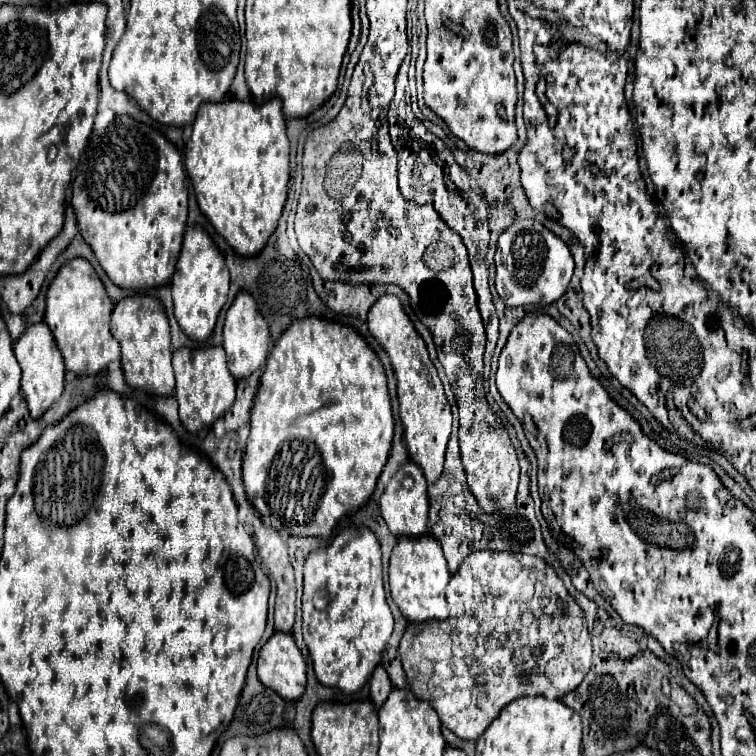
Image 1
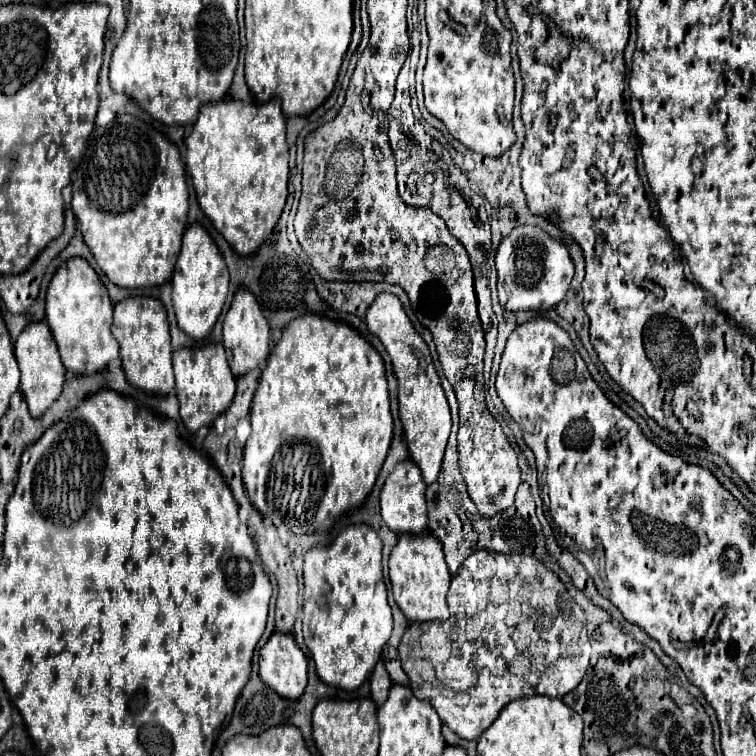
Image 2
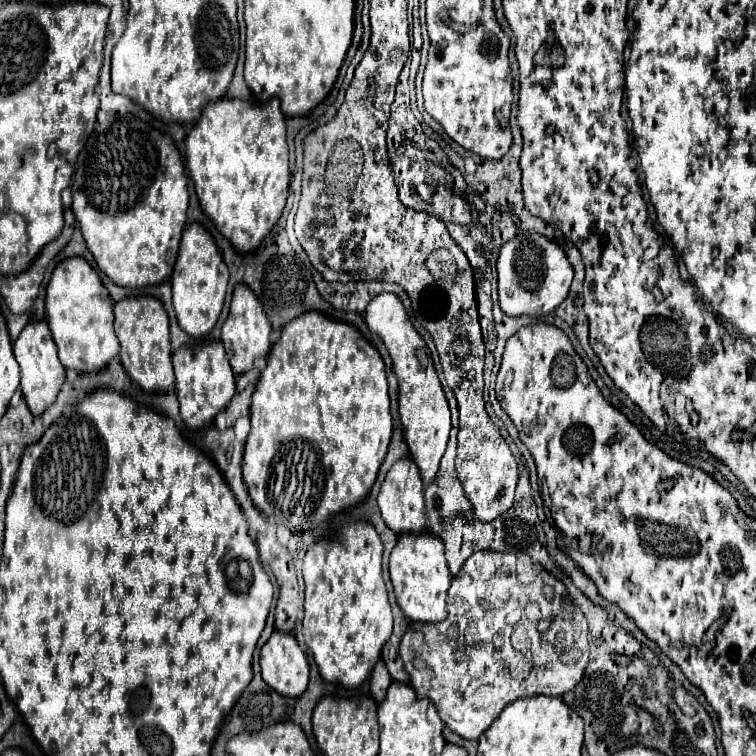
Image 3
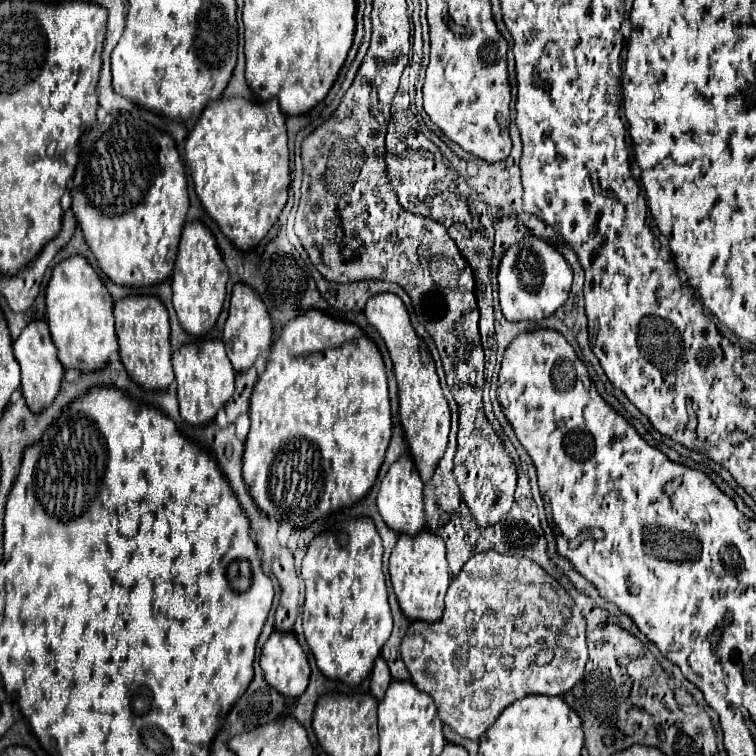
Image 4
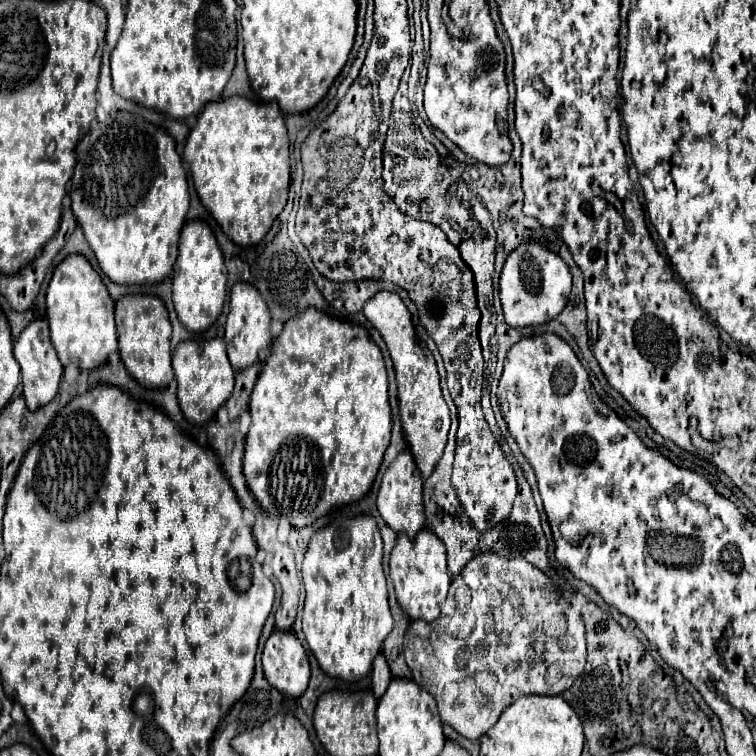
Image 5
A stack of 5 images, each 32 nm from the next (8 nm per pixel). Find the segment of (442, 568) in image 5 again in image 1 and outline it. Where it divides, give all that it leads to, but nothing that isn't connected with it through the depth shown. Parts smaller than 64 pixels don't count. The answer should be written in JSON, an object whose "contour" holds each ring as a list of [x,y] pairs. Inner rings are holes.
{"contour":[[[430,534],[420,538],[398,538],[396,548],[390,558],[390,594],[398,604],[402,616],[408,622],[428,622],[428,620],[446,620],[448,618],[448,602],[444,596],[446,584],[450,582],[450,572],[446,566],[446,558],[442,554],[442,546]]]}

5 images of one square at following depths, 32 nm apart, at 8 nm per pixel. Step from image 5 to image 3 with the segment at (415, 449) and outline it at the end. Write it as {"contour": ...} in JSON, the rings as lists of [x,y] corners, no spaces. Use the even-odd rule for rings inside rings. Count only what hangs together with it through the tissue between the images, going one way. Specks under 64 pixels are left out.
{"contour":[[[380,294],[366,308],[366,324],[378,334],[384,346],[390,352],[394,362],[394,374],[398,378],[398,400],[400,400],[400,420],[404,426],[404,438],[410,448],[410,458],[418,464],[420,476],[424,484],[430,484],[436,478],[440,460],[446,450],[448,434],[450,434],[450,408],[448,400],[442,392],[438,374],[434,370],[434,362],[430,350],[422,336],[414,330],[408,320],[408,314],[396,294]]]}

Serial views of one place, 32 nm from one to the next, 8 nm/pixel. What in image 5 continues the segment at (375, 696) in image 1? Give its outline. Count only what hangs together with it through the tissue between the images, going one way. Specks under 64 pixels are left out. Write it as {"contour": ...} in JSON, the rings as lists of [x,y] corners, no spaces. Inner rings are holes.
{"contour":[[[378,654],[376,660],[374,660],[374,668],[372,668],[372,692],[374,692],[376,698],[380,698],[386,692],[390,680],[392,680],[390,668],[388,668],[384,656]]]}

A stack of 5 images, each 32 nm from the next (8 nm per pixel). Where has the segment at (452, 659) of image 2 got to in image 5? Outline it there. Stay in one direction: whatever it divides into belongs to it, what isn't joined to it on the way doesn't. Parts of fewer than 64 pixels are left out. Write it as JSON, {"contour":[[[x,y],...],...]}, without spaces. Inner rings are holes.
{"contour":[[[486,552],[486,554],[478,554],[474,556],[460,572],[460,576],[456,576],[450,584],[448,596],[444,600],[444,608],[442,614],[436,622],[424,622],[424,620],[414,620],[410,622],[410,628],[406,632],[404,638],[404,658],[408,668],[412,670],[412,680],[426,692],[430,692],[438,704],[438,714],[442,718],[444,724],[450,724],[456,732],[460,732],[460,736],[466,736],[470,740],[478,740],[482,734],[486,734],[496,720],[500,718],[502,710],[506,706],[510,706],[514,700],[518,700],[520,696],[526,694],[546,694],[546,696],[556,696],[566,692],[576,678],[584,672],[584,664],[586,664],[586,640],[584,640],[584,620],[582,616],[572,608],[572,604],[568,602],[568,598],[564,598],[554,582],[534,564],[530,564],[524,558],[506,558],[506,556],[498,556],[494,552]]]}

